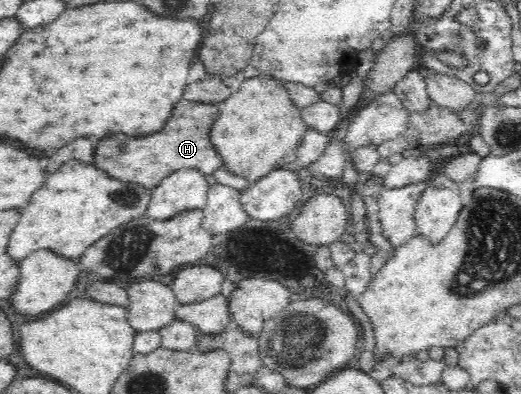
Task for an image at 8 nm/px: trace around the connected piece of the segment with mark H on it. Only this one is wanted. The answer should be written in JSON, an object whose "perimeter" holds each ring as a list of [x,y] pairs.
{"perimeter":[[[180,101],[157,133],[140,138],[114,135],[110,139],[102,139],[94,149],[92,165],[106,172],[115,181],[130,183],[148,193],[158,187],[166,176],[181,170],[198,170],[205,176],[213,174],[223,168],[222,158],[218,156],[210,140],[210,129],[217,119],[217,113],[216,105]]]}

